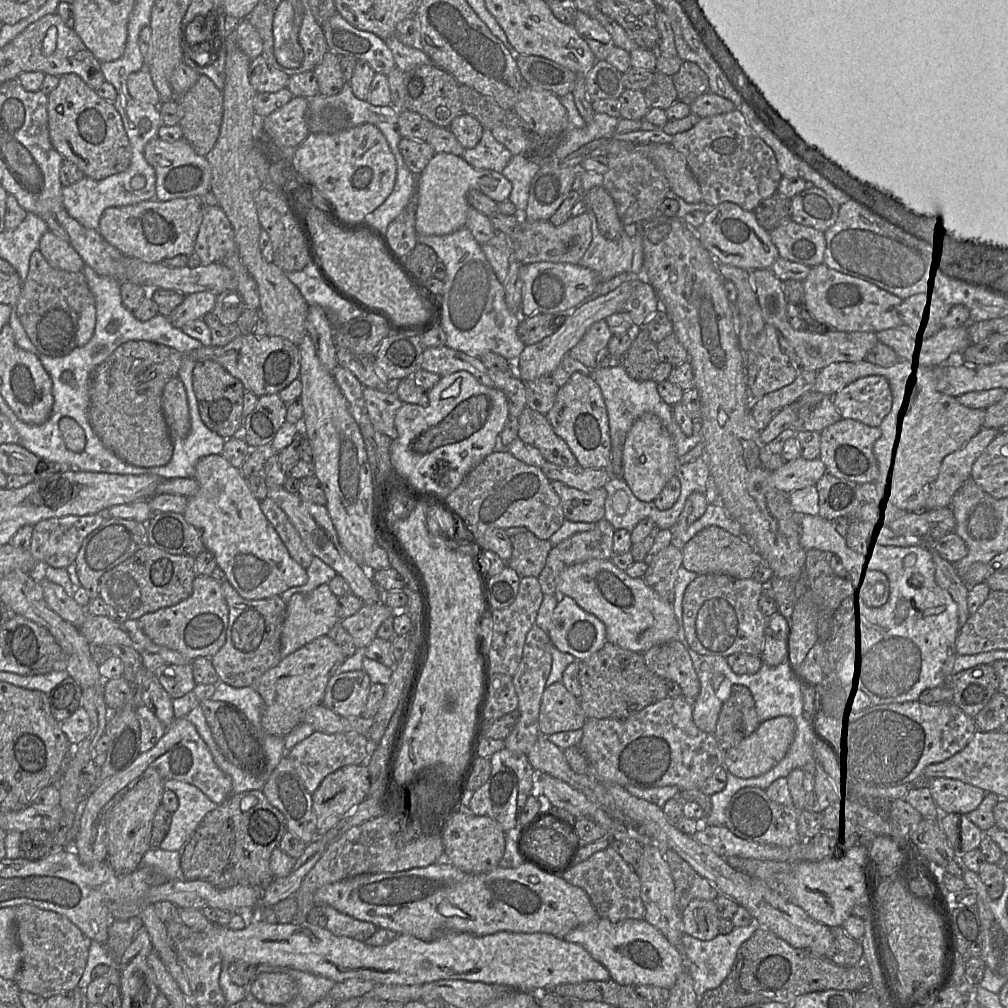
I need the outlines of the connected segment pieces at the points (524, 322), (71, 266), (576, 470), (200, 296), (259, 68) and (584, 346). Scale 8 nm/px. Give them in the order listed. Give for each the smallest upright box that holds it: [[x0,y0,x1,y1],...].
[[517,312,567,346],[39,231,85,272],[540,461,612,492],[168,292,216,328],[250,54,289,93],[568,320,612,369]]

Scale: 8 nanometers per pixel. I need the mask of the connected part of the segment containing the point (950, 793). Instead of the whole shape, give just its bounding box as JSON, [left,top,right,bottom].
[928,777,986,815]

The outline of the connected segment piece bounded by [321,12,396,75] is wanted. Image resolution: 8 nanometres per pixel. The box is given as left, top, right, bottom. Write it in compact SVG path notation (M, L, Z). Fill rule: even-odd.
M337 12L321 24L328 50L370 64L376 73L389 74L396 63L385 40L372 32L357 29Z

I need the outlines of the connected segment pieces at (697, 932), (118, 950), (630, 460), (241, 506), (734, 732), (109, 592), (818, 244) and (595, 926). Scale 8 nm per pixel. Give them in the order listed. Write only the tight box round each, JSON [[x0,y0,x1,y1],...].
[[682,900,720,941],[78,915,143,990],[622,413,678,502],[183,454,307,600],[714,685,761,752],[99,543,196,621],[769,221,824,267],[564,918,685,989]]

